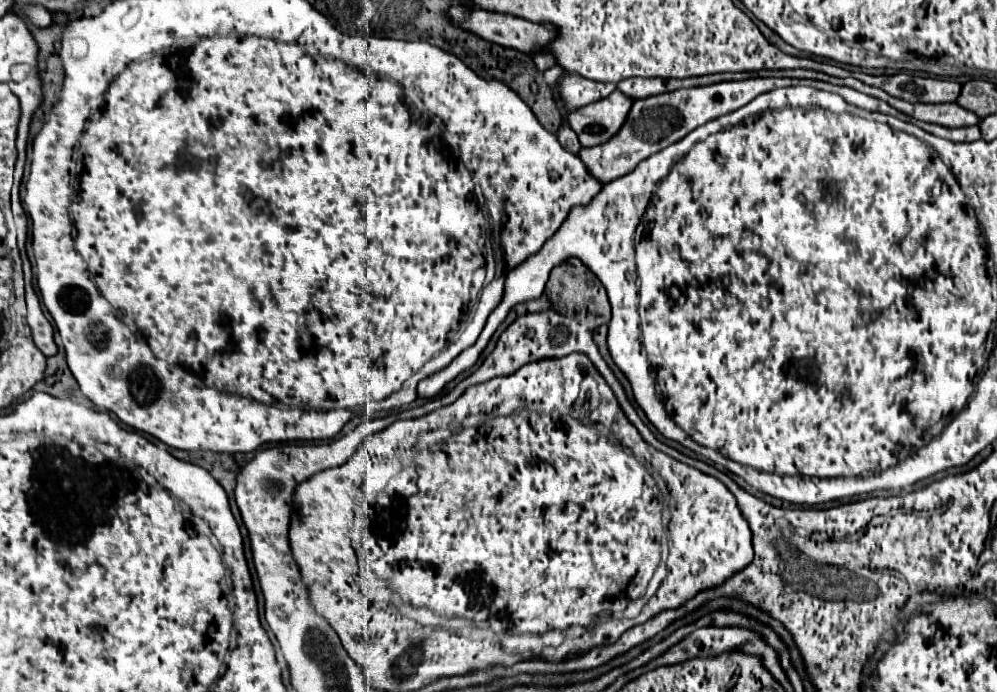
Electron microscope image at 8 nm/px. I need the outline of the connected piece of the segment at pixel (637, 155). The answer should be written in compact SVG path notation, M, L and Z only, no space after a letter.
M753 77L753 79L745 79L745 81L723 81L723 83L715 83L715 85L705 85L705 87L691 87L691 89L677 89L671 93L661 93L661 95L653 95L647 99L637 99L631 107L631 115L627 117L623 129L617 133L615 139L611 139L607 145L597 145L591 149L581 149L579 157L583 159L583 163L587 165L587 169L601 181L601 183L609 183L613 179L619 179L627 173L631 173L643 159L647 159L649 155L673 145L675 141L683 139L685 135L689 135L693 129L705 125L711 119L717 119L721 115L733 113L739 107L747 105L749 101L753 101L757 95L767 93L775 87L791 87L791 85L809 85L809 87L817 87L823 91L833 91L837 95L841 95L847 103L863 107L867 111L881 111L881 113L889 113L893 117L899 117L903 121L911 121L917 123L921 129L929 131L931 135L949 139L949 141L977 141L981 139L981 131L979 127L959 127L959 129L949 129L949 127L941 127L941 125L933 125L933 123L923 123L923 121L915 121L913 117L897 111L897 109L889 109L887 103L883 103L881 99L863 95L855 89L849 87L835 87L831 83L821 83L821 81L813 81L813 79L773 79L773 77Z

